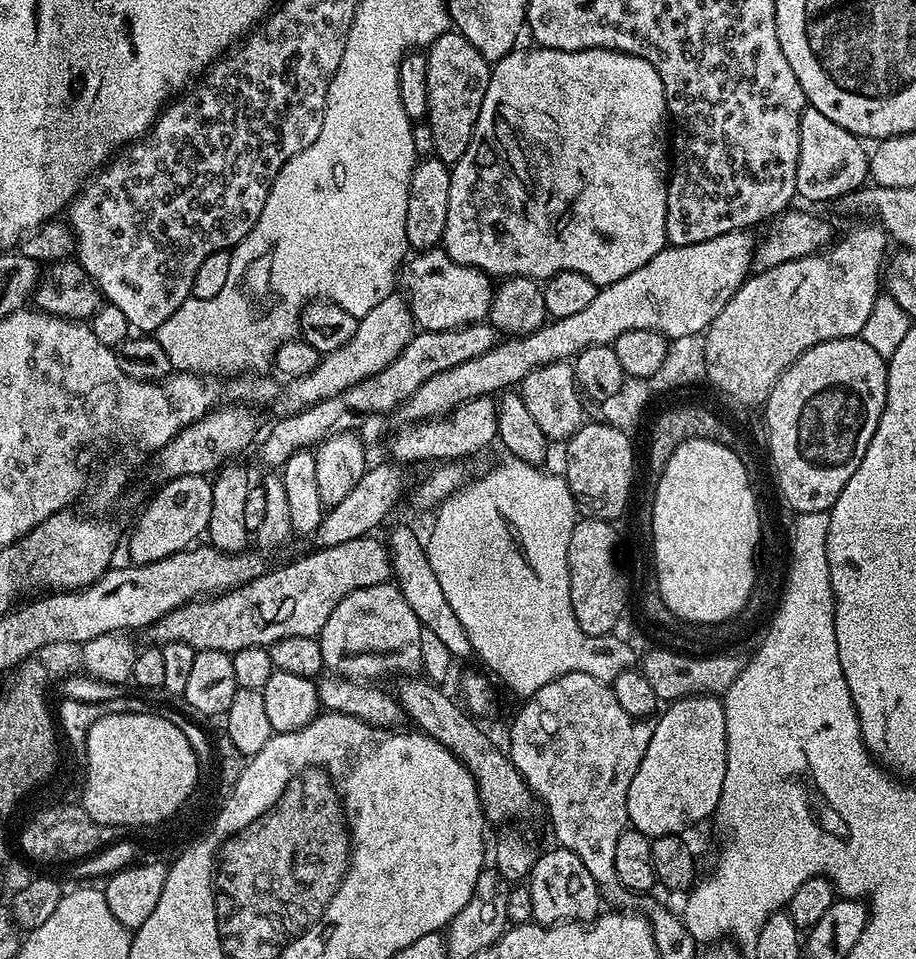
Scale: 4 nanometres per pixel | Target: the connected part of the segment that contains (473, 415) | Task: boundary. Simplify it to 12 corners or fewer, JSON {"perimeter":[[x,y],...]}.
{"perimeter":[[492,396],[404,426],[391,459],[456,462],[497,439]]}

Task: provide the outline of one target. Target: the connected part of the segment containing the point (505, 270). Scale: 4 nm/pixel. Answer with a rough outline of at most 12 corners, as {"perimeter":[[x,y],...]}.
{"perimeter":[[517,47],[442,247],[613,284],[668,244],[650,62]]}

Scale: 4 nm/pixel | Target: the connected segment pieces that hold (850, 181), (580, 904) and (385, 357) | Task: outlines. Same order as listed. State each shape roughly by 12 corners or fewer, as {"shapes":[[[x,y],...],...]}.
{"shapes":[[[822,110],[802,114],[796,194],[865,187],[869,149]],[[541,851],[526,877],[537,924],[586,924],[602,897],[582,858]],[[393,294],[357,319],[354,338],[291,381],[296,406],[378,374],[414,335]]]}

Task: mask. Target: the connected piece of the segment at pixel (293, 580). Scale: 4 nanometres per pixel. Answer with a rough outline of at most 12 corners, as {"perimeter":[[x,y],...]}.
{"perimeter":[[371,535],[193,598],[153,641],[234,653],[319,637],[334,606],[389,583]]}

